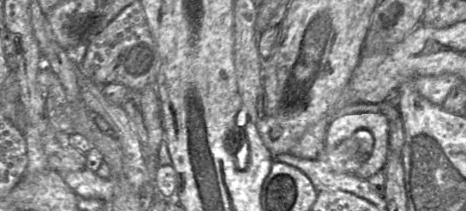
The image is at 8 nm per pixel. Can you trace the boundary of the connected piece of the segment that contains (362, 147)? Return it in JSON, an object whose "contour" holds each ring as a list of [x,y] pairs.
{"contour":[[[358,129],[334,149],[322,150],[316,160],[323,160],[336,173],[354,174],[370,157],[373,146],[372,133]]]}

